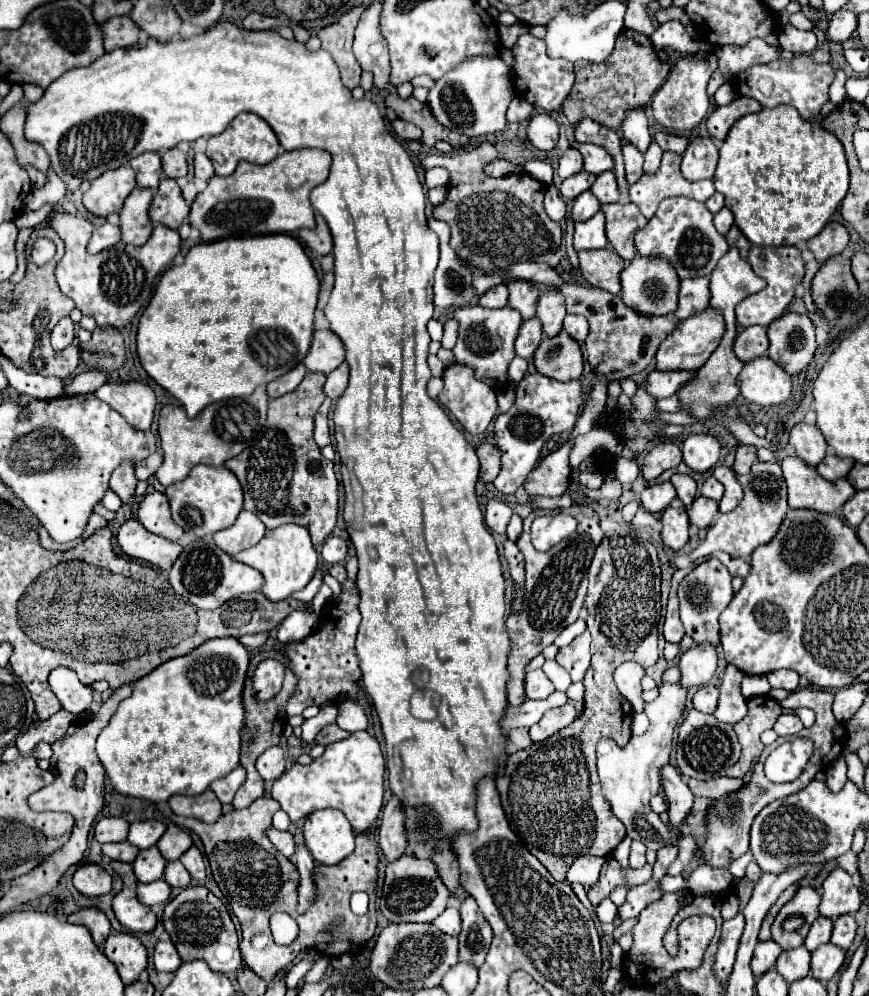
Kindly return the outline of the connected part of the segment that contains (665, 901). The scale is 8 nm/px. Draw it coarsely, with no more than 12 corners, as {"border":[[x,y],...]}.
{"border":[[677,892],[647,906],[633,928],[627,960],[673,976],[663,936]]}

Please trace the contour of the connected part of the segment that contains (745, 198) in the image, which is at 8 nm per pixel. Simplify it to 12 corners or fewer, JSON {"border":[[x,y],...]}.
{"border":[[735,122],[713,182],[751,244],[817,236],[847,194],[835,134]]}

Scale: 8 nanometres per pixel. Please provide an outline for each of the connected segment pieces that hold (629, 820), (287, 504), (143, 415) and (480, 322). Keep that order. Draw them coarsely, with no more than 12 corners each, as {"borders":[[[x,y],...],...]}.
{"borders":[[[687,688],[645,703],[651,726],[621,750],[597,744],[603,796],[631,840],[673,838],[649,800],[661,788]],[[323,374],[271,400],[225,462],[267,528],[335,528],[335,464],[313,440]],[[139,380],[103,384],[97,398],[137,430],[149,430],[155,392]],[[457,308],[455,360],[493,388],[507,384],[517,310]]]}

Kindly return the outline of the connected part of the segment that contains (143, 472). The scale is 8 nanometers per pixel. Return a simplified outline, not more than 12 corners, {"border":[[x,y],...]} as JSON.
{"border":[[157,452],[137,462],[137,480],[157,472],[163,458]]}

